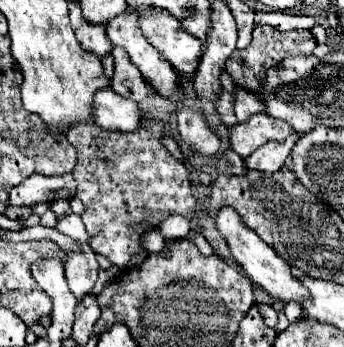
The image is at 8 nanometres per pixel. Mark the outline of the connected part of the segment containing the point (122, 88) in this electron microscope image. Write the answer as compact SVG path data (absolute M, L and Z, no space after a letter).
M113 48L113 58L115 58L115 74L111 78L111 88L135 102L143 102L149 96L147 90L147 80L143 74L137 70L137 66L129 60L129 54L123 48Z

